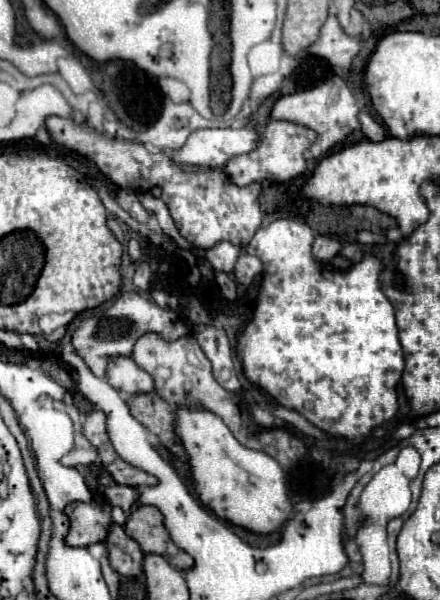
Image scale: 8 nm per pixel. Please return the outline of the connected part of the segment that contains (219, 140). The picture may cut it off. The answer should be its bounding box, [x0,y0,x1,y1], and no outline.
[172,128,258,168]

